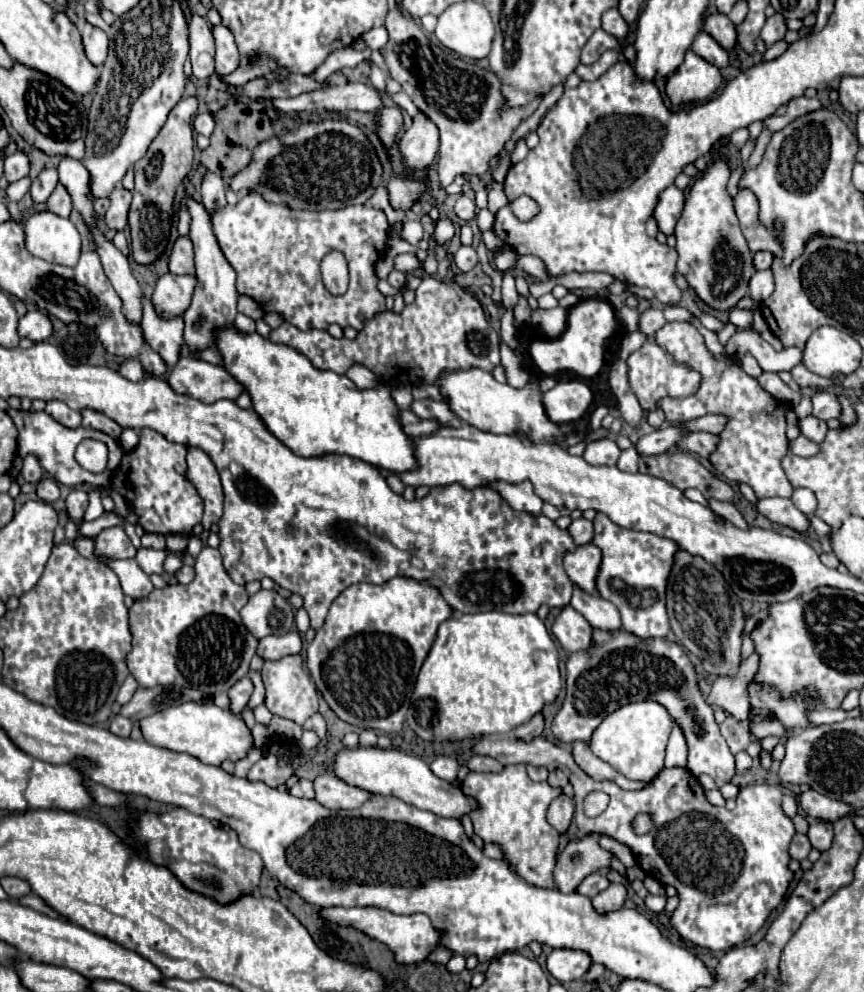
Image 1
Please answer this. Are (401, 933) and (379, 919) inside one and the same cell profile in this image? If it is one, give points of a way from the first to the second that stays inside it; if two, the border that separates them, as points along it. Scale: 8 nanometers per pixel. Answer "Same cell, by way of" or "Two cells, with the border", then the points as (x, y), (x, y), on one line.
Same cell, by way of (400, 929)

